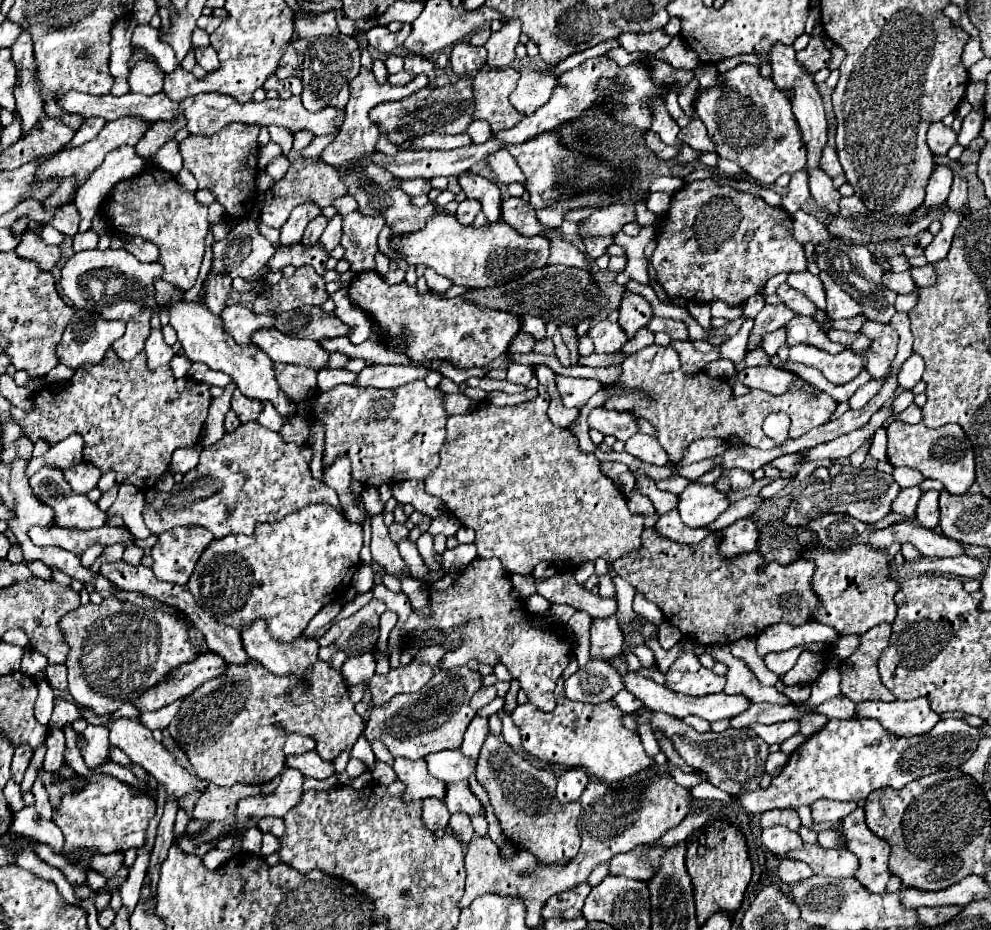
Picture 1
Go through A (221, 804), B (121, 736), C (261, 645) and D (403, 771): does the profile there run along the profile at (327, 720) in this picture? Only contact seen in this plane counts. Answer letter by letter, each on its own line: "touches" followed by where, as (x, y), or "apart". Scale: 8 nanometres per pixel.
A: touches (233, 784)
B: touches (202, 778)
C: touches (275, 673)
D: apart

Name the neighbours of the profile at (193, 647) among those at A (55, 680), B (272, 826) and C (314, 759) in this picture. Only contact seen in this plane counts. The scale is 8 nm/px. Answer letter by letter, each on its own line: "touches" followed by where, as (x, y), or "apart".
A: touches (66, 677)
B: apart
C: apart

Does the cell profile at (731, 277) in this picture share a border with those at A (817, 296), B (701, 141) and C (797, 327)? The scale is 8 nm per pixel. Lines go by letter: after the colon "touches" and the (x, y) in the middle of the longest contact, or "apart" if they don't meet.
A: touches (798, 271)
B: apart
C: apart

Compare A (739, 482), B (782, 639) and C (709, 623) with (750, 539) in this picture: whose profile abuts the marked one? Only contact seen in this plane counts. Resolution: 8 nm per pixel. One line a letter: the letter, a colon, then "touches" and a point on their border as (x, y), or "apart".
A: apart
B: apart
C: touches (735, 555)

